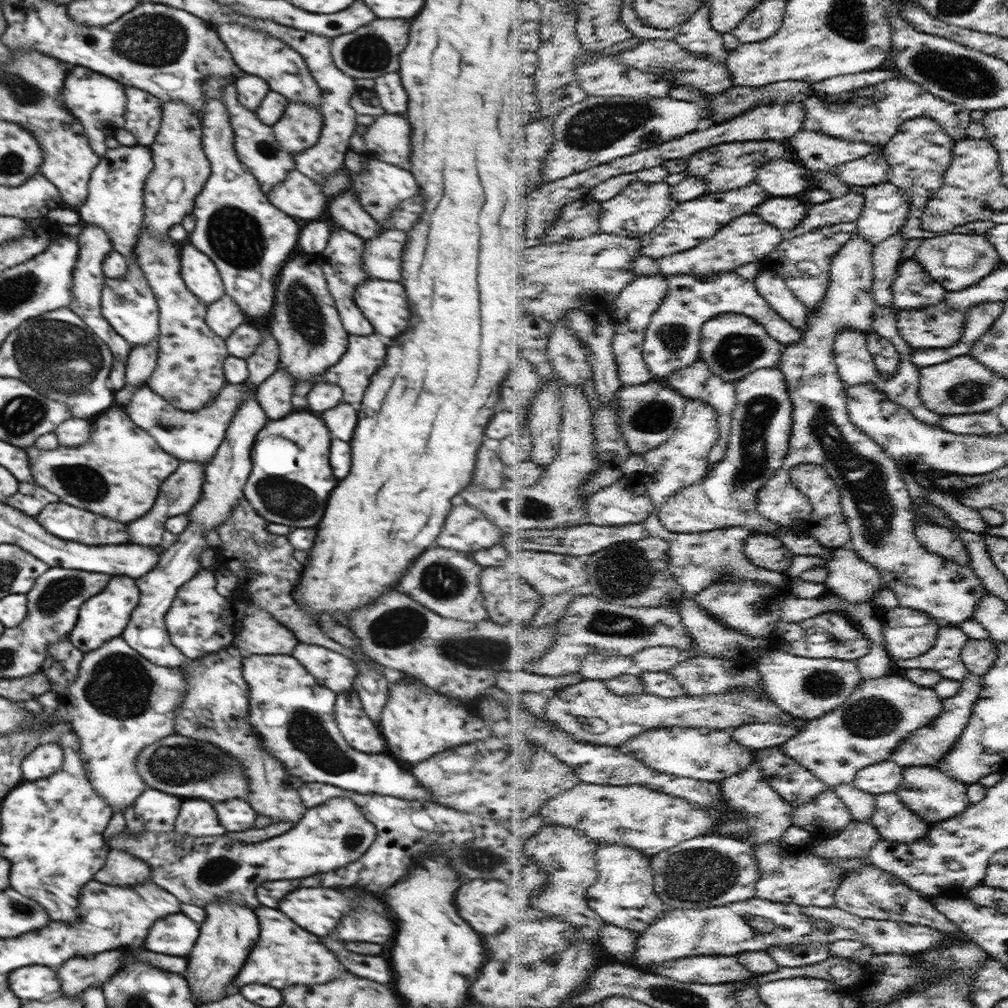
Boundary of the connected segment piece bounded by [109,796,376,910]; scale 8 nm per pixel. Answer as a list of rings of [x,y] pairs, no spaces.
[[[347,796],[306,809],[292,829],[260,844],[240,844],[222,834],[196,838],[172,832],[145,832],[140,836],[119,833],[110,848],[124,850],[142,858],[152,868],[152,880],[173,894],[181,903],[205,907],[221,901],[234,901],[254,910],[260,906],[255,895],[257,886],[272,880],[308,878],[355,863],[374,842],[376,827],[363,815],[361,808]]]

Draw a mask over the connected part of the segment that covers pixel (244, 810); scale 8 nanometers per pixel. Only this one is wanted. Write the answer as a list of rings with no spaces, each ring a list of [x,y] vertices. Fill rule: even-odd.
[[[233,798],[224,802],[213,803],[218,820],[228,832],[242,832],[252,829],[257,812],[244,800]]]

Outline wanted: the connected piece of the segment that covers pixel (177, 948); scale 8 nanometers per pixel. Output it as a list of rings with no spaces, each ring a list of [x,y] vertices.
[[[182,912],[167,916],[154,922],[144,948],[168,956],[187,957],[197,942],[200,924]]]

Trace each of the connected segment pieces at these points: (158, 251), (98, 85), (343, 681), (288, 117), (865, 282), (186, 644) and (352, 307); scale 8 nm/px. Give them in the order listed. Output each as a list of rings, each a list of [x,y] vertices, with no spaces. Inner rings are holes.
[[[141,227],[133,251],[135,252],[136,266],[144,271],[147,283],[150,285],[159,306],[157,365],[145,384],[156,394],[166,398],[172,406],[178,407],[178,410],[194,411],[204,408],[211,400],[214,400],[227,383],[223,373],[223,364],[229,352],[225,339],[214,334],[213,330],[210,330],[210,327],[205,323],[207,306],[198,297],[195,297],[185,285],[181,275],[180,249],[181,242],[170,238],[167,233],[164,236],[154,236]]]
[[[75,66],[65,78],[61,99],[65,102],[68,112],[78,118],[85,135],[89,138],[90,146],[101,157],[107,149],[104,143],[106,136],[113,135],[118,129],[124,129],[127,96],[123,84],[86,67]]]
[[[298,644],[291,654],[306,670],[332,692],[352,691],[355,688],[355,678],[359,673],[352,659],[323,646],[306,646]]]
[[[288,101],[284,115],[272,126],[272,130],[282,150],[287,150],[294,157],[318,142],[322,126],[321,110]]]
[[[859,232],[849,240],[834,260],[827,297],[821,302],[818,313],[809,314],[809,328],[805,332],[805,337],[800,342],[785,346],[780,368],[786,373],[791,397],[795,404],[794,434],[785,466],[770,480],[770,483],[766,484],[765,489],[758,493],[758,510],[761,510],[761,513],[769,518],[768,520],[778,522],[782,526],[811,527],[811,520],[806,518],[804,492],[800,490],[800,487],[788,488],[788,476],[794,468],[804,463],[824,466],[837,481],[843,495],[844,511],[853,533],[850,547],[881,570],[884,584],[882,591],[890,587],[898,594],[902,607],[924,610],[934,615],[934,618],[940,622],[956,625],[973,616],[982,596],[986,596],[985,586],[969,564],[962,566],[960,563],[955,563],[953,559],[928,550],[922,544],[916,530],[917,513],[914,500],[905,478],[902,478],[902,470],[885,446],[876,442],[853,421],[849,409],[848,384],[840,374],[836,358],[837,336],[845,328],[851,326],[870,332],[874,326],[878,305],[873,291],[876,281],[874,248],[876,245]]]
[[[200,569],[186,584],[178,589],[171,607],[166,613],[166,630],[170,642],[187,656],[188,660],[199,659],[206,654],[218,652],[232,644],[234,633],[222,619],[221,614],[227,598],[216,590],[217,578],[211,569]]]
[[[332,226],[332,234],[330,234],[330,240],[324,250],[320,253],[322,262],[320,263],[320,269],[324,273],[328,291],[334,297],[335,307],[337,308],[340,320],[342,321],[344,330],[354,336],[368,336],[374,332],[374,328],[370,326],[370,322],[366,320],[365,316],[362,316],[363,312],[358,310],[358,306],[354,304],[353,294],[356,286],[361,285],[365,280],[370,279],[364,269],[361,267],[362,250],[364,248],[365,241],[362,242],[362,238],[358,238],[356,234],[350,234],[348,230],[344,228],[338,228],[338,226]]]

